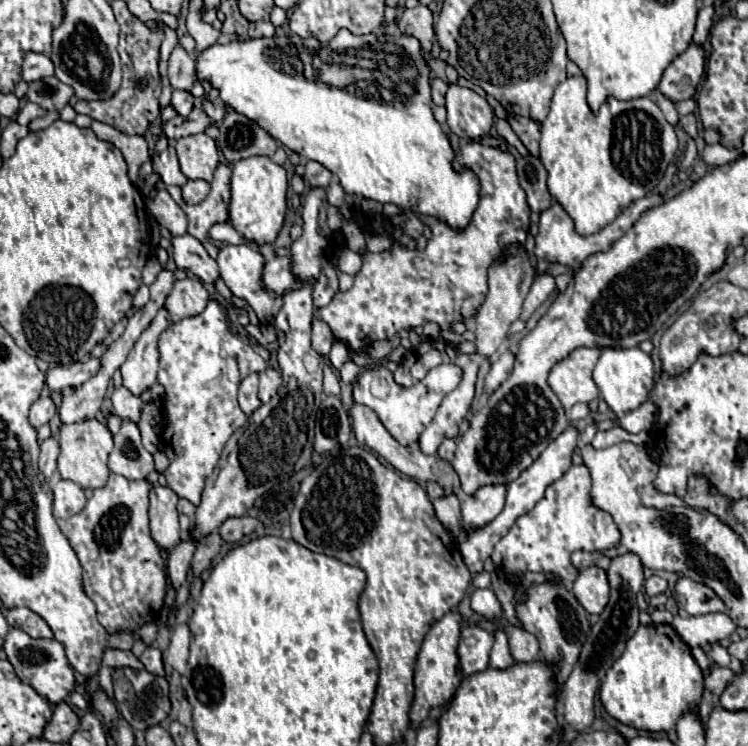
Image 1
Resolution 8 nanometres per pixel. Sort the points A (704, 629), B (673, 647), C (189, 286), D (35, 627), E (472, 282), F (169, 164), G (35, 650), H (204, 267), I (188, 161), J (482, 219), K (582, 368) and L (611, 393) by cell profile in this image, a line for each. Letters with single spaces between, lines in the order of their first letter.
A
B
C
D
E J
F
G
H
I
K
L

